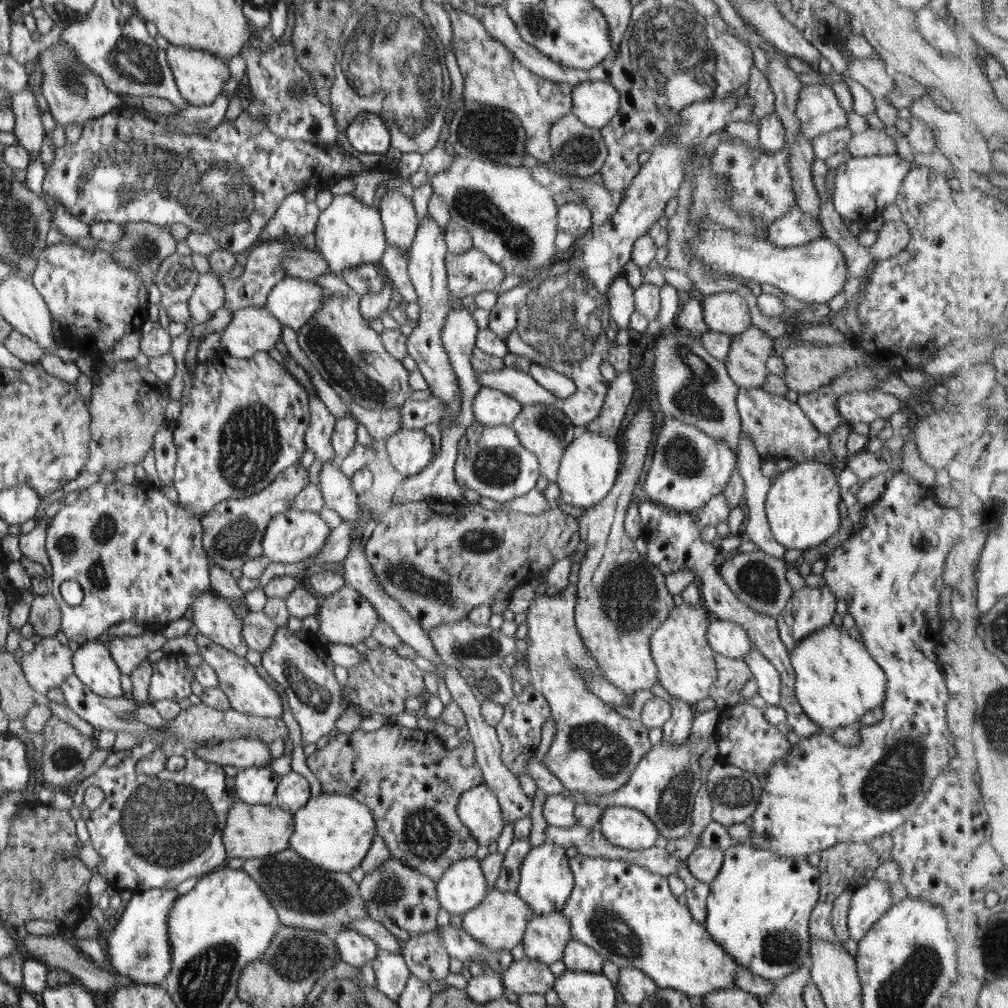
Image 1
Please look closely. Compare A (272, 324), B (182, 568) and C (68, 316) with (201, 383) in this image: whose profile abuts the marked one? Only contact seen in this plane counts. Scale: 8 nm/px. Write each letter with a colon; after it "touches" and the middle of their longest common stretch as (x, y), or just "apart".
A: touches (242, 357)
B: touches (188, 509)
C: apart

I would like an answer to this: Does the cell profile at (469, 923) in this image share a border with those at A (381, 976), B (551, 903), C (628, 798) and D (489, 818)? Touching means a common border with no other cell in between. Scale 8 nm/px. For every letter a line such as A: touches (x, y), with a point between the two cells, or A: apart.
A: apart
B: touches (525, 901)
C: apart
D: apart

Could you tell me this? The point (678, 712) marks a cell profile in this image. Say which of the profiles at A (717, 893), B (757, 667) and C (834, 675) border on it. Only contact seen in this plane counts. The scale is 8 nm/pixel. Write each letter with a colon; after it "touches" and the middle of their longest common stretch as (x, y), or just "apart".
A: apart
B: apart
C: apart

